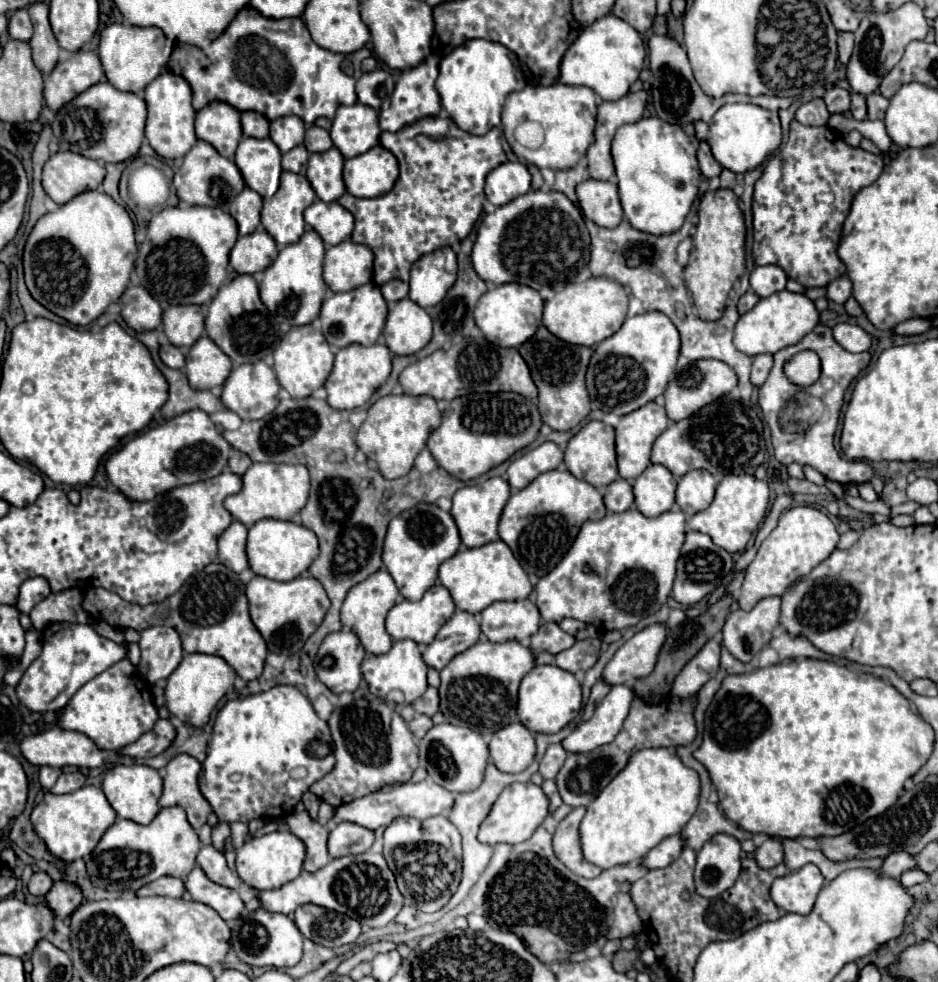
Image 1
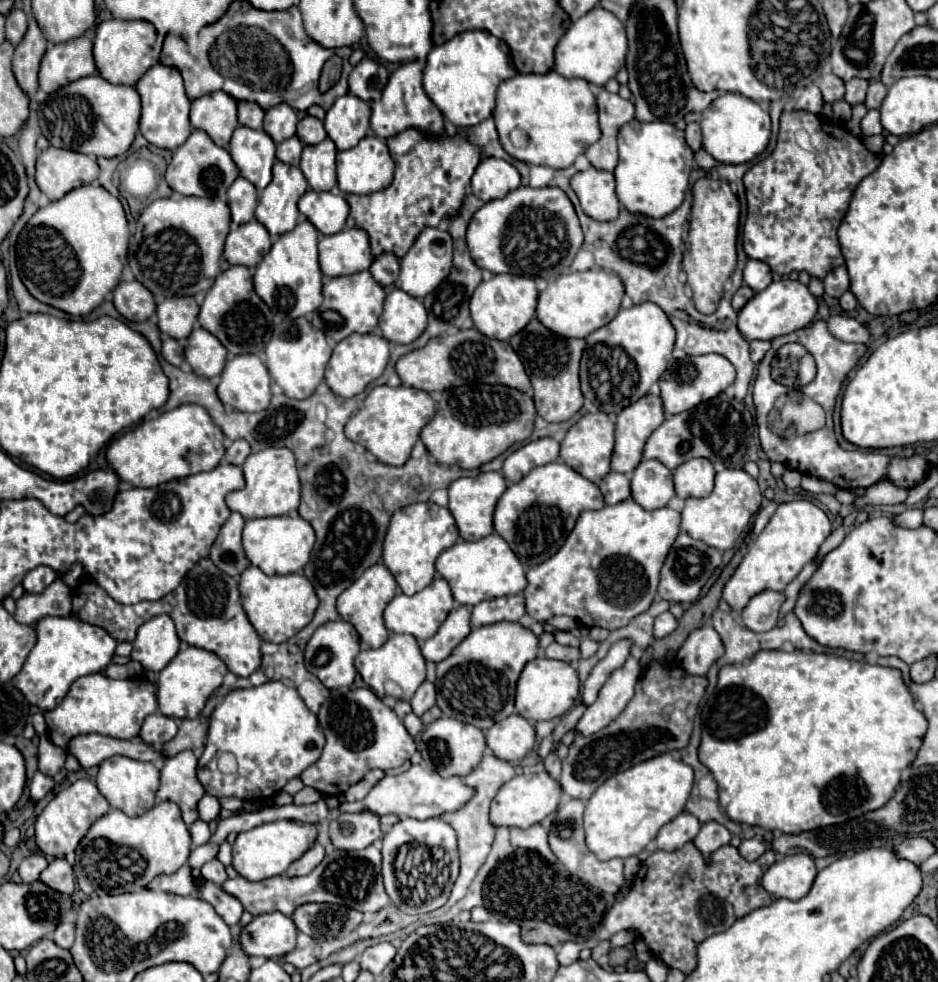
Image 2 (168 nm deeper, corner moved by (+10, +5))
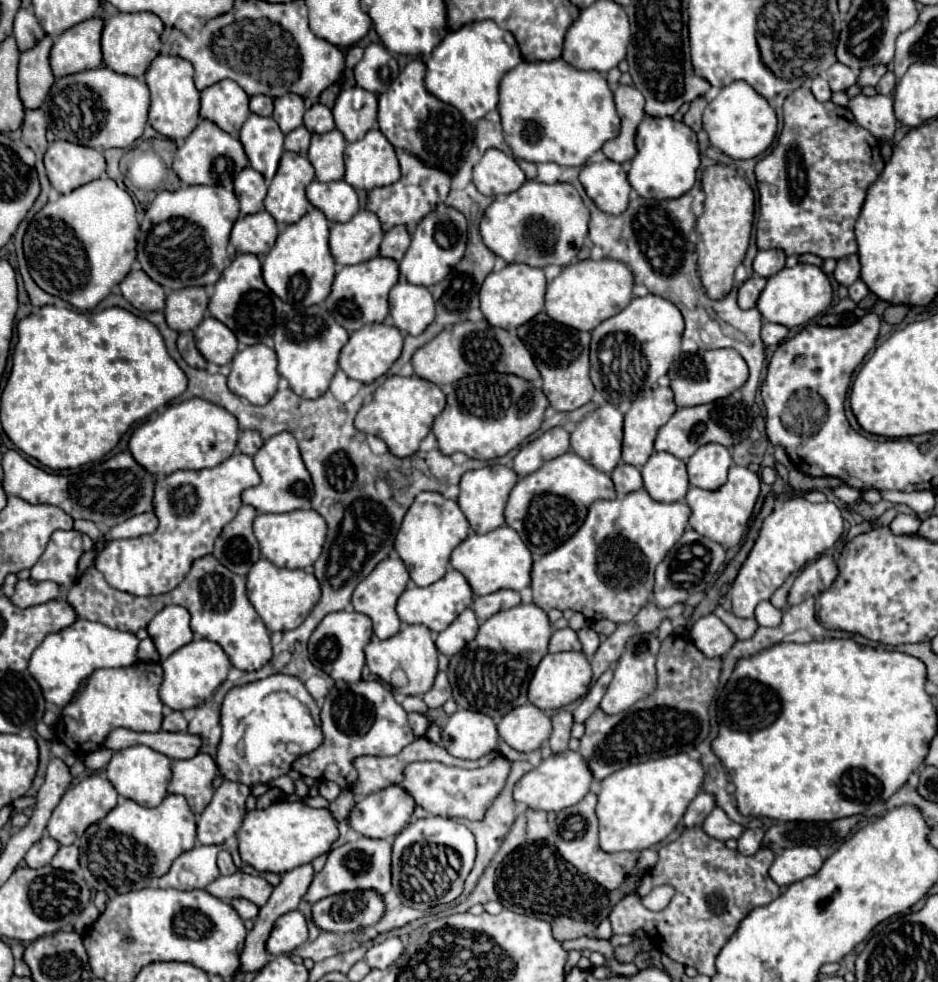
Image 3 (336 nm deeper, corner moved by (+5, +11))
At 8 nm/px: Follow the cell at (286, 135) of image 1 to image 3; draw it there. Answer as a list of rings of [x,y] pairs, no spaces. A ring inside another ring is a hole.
[[[287,93],[279,99],[275,99],[275,111],[273,111],[273,119],[279,123],[283,133],[289,133],[297,127],[303,125],[303,113],[305,113],[305,105],[303,99],[295,93]]]

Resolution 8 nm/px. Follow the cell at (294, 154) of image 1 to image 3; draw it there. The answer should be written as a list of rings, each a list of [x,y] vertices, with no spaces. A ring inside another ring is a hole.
[[[305,127],[293,129],[291,133],[285,135],[285,149],[287,151],[295,151],[295,153],[305,157],[307,149],[309,149],[309,139],[311,139],[311,133]]]

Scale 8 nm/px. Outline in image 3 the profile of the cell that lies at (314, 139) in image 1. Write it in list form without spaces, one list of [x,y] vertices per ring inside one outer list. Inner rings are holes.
[[[315,103],[315,105],[305,113],[305,127],[307,127],[311,133],[327,133],[327,131],[335,129],[331,109],[325,107],[325,105],[321,105],[321,103]]]

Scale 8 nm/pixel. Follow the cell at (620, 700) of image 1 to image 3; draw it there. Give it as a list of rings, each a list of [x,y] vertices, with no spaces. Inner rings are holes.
[[[641,633],[635,635],[627,641],[623,655],[619,657],[617,665],[615,665],[615,673],[613,673],[613,681],[601,701],[601,709],[609,715],[615,713],[623,713],[625,709],[629,709],[635,701],[651,695],[655,691],[657,685],[657,673],[655,673],[655,659],[659,653],[659,639],[655,633]]]

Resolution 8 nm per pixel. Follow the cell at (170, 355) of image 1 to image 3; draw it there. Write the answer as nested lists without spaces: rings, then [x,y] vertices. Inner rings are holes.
[[[183,333],[179,335],[179,341],[177,341],[177,349],[181,353],[181,357],[191,365],[191,367],[197,367],[197,369],[205,369],[207,367],[207,361],[205,357],[199,353],[199,349],[195,347],[195,341],[193,341],[193,335],[189,333]]]

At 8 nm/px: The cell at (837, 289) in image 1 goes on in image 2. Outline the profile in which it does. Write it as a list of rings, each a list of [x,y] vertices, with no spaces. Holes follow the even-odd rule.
[[[836,267],[834,271],[830,271],[830,275],[826,275],[824,279],[824,289],[830,297],[840,297],[846,289],[848,289],[848,273],[846,267]]]

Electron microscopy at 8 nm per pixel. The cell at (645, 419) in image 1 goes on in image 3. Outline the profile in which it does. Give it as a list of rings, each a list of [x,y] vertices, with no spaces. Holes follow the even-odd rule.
[[[658,387],[645,393],[643,399],[633,401],[625,415],[625,439],[623,461],[635,467],[643,467],[653,453],[653,441],[669,417],[677,411],[670,387]]]

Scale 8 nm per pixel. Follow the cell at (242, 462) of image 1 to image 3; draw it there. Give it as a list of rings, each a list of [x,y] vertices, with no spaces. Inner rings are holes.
[[[241,431],[239,443],[237,443],[237,447],[239,447],[241,453],[255,455],[261,445],[263,445],[263,439],[261,439],[261,435],[257,431]]]

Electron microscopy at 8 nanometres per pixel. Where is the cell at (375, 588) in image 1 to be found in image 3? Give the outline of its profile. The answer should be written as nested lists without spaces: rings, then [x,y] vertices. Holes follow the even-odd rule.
[[[391,555],[387,559],[383,559],[367,579],[363,579],[357,589],[353,591],[353,607],[355,611],[371,617],[373,621],[373,633],[379,637],[379,639],[387,639],[387,637],[393,637],[397,631],[399,631],[399,615],[395,611],[395,603],[399,599],[399,595],[405,591],[407,587],[407,581],[409,581],[409,573],[407,573],[407,567],[405,563],[397,557],[397,555]]]

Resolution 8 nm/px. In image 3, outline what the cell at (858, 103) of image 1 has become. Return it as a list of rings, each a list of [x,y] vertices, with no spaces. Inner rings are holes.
[[[875,65],[875,67],[869,67],[869,69],[863,69],[859,73],[859,85],[877,85],[879,79],[889,71],[887,65]]]

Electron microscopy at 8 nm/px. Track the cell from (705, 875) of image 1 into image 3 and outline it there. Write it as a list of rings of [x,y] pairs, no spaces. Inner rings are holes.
[[[715,807],[715,809],[707,815],[707,819],[705,819],[705,823],[703,823],[703,829],[705,829],[707,835],[711,835],[711,837],[715,837],[715,839],[719,839],[719,841],[739,839],[739,835],[743,833],[743,827],[741,827],[739,823],[731,821],[731,819],[723,813],[723,809],[719,809],[719,807]]]

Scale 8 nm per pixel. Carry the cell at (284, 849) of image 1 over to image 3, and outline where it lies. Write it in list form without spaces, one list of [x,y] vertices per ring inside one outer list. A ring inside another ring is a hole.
[[[275,801],[267,809],[253,809],[247,813],[239,833],[239,853],[243,863],[257,871],[287,873],[295,867],[311,863],[315,857],[327,853],[339,839],[337,821],[329,809],[313,809],[303,801]]]

